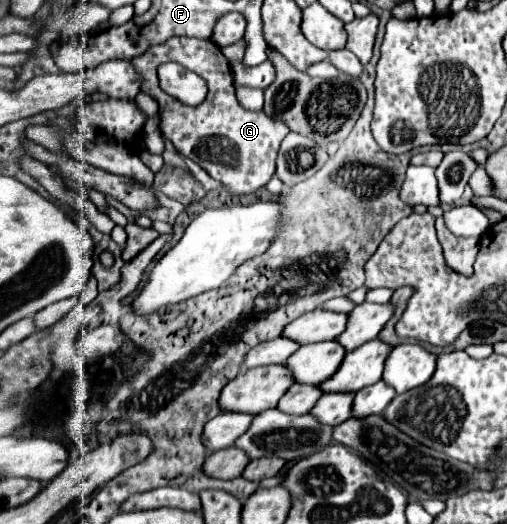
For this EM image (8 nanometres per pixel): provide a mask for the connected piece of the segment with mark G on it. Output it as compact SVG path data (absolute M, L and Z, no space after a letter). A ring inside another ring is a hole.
M175 36L136 57L134 65L144 77L142 91L158 99L160 115L162 115L162 133L168 141L172 141L178 153L196 161L204 171L208 171L212 179L220 181L232 195L250 195L266 187L266 183L272 179L276 171L280 143L290 133L288 125L276 123L272 117L264 115L264 111L248 111L238 103L232 75L230 75L230 61L226 63L216 43L204 39ZM168 61L180 63L186 69L198 73L202 79L206 79L208 97L202 105L198 107L184 105L176 97L170 97L160 89L156 71L162 63Z

